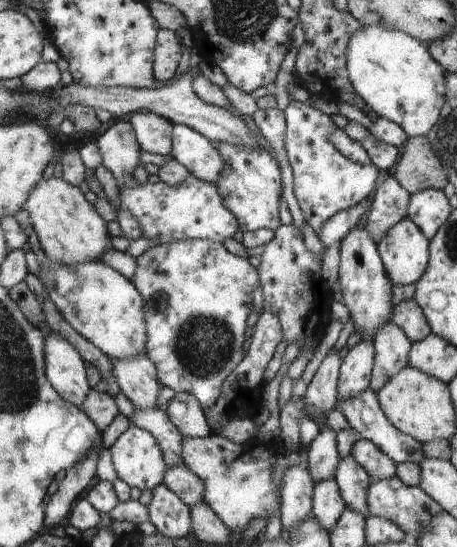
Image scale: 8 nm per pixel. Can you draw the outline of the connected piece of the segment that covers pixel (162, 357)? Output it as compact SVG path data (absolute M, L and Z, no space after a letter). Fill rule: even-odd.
M186 239L176 242L171 242L166 245L154 244L146 252L143 252L135 259L136 270L134 276L130 279L134 288L140 293L143 300L143 309L146 328L147 341L145 344L145 353L150 359L151 363L157 370L157 377L161 386L168 387L175 392L187 392L191 394L200 405L202 412L210 412L217 404L217 400L221 398L221 392L224 390L226 379L232 375L234 369L242 362L243 346L245 345L244 334L246 331L246 321L253 310L253 296L254 289L259 286L259 274L256 268L250 263L248 258L237 257L229 253L223 244L213 243L209 240L200 239Z

